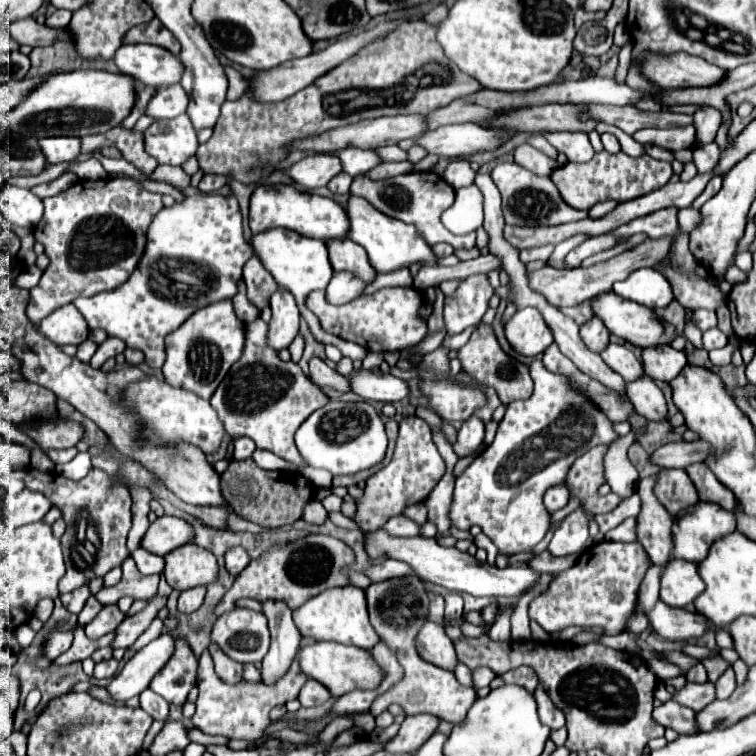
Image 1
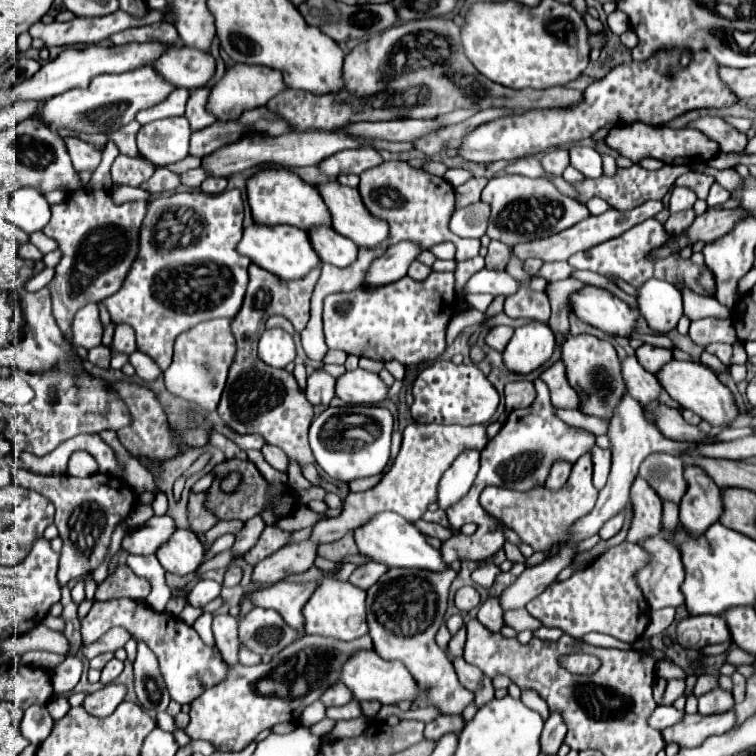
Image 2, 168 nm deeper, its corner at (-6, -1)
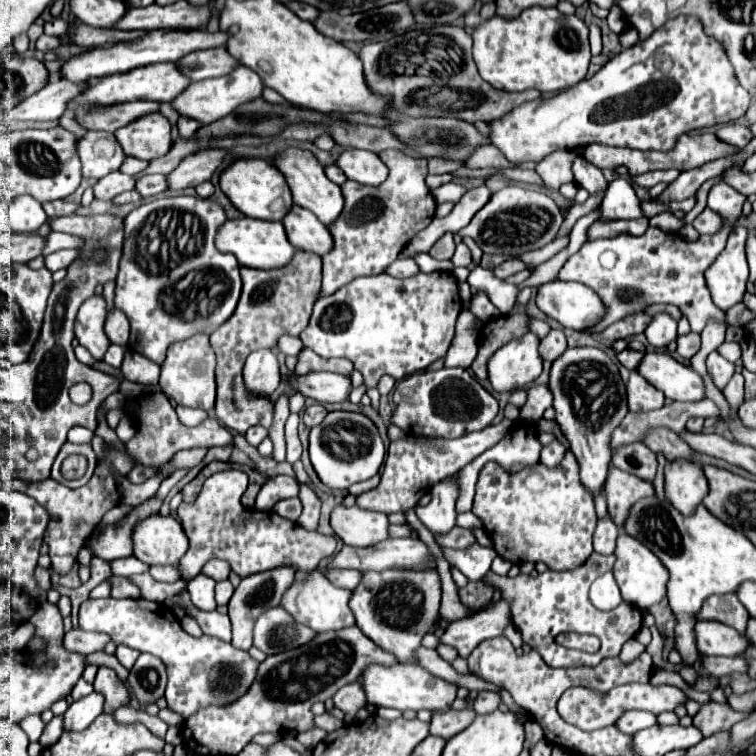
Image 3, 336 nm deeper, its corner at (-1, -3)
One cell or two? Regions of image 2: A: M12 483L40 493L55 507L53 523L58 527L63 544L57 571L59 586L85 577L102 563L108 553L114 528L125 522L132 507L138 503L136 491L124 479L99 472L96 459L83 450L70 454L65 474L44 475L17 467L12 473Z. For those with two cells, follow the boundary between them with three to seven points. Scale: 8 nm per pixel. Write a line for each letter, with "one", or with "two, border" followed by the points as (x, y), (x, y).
A: two, border (98, 472), (83, 477), (65, 474)

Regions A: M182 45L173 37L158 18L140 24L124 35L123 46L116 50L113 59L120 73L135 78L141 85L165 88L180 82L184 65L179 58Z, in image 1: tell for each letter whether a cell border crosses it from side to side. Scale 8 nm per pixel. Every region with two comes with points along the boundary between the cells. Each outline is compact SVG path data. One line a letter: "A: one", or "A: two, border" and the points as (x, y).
A: two, border (123, 45), (140, 42), (151, 43), (178, 55)

